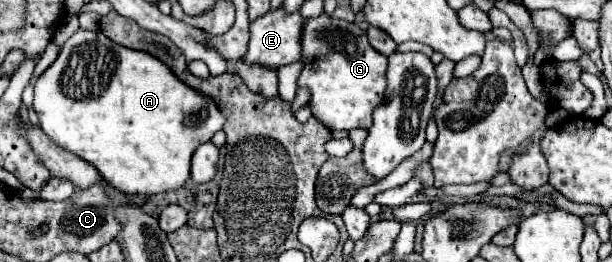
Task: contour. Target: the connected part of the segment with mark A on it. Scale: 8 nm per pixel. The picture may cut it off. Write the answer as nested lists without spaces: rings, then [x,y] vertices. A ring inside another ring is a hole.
[[[83,29],[67,39],[55,63],[37,79],[33,107],[51,139],[89,161],[127,195],[179,189],[189,177],[193,151],[223,127],[215,103],[179,83],[157,57],[111,43],[101,31]]]

